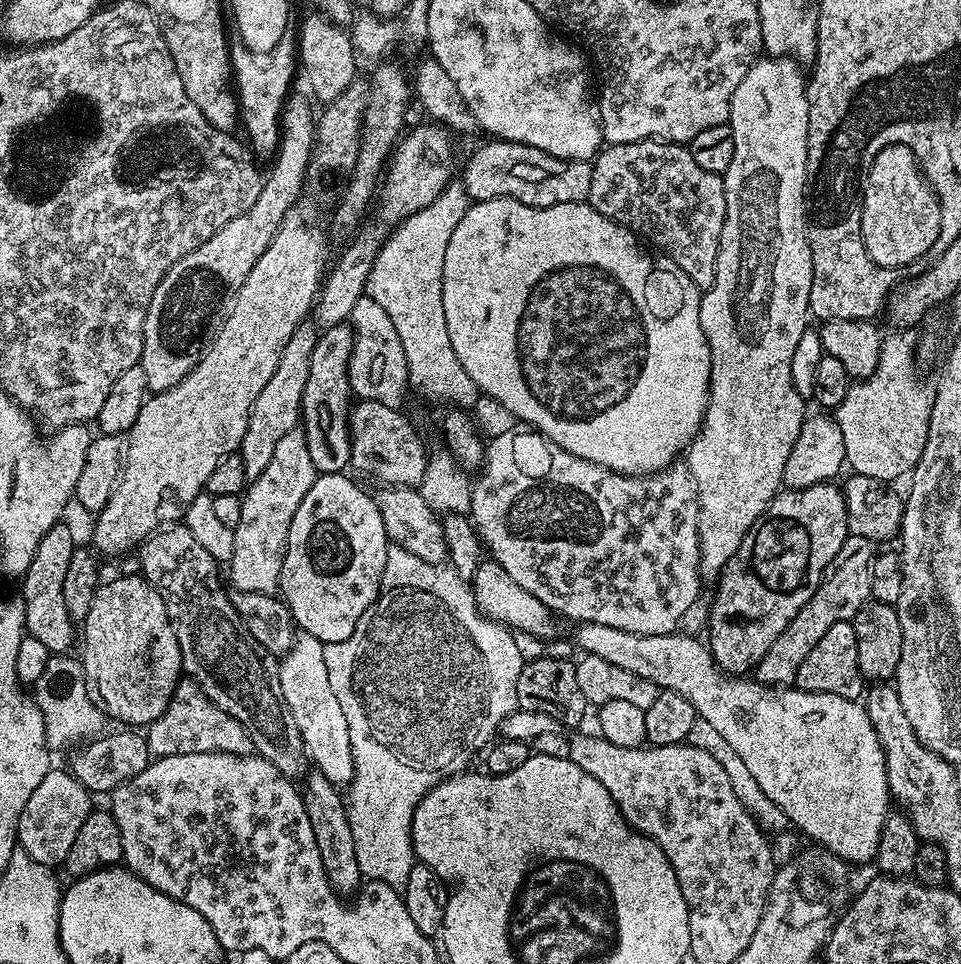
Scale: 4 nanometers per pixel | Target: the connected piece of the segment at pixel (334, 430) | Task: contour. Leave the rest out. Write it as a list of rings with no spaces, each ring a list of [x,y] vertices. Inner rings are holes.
[[[347,323],[330,326],[323,329],[316,337],[314,355],[310,357],[310,378],[306,378],[306,390],[300,403],[302,409],[302,431],[306,438],[310,458],[314,461],[317,473],[344,472],[347,464],[353,463],[352,458],[352,427],[348,424],[348,417],[352,410],[354,397],[350,378],[348,377],[348,363],[352,353],[352,330]]]

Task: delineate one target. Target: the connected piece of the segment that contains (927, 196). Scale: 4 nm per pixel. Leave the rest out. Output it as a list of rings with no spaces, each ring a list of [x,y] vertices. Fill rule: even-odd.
[[[888,146],[885,150],[879,151],[874,158],[874,162],[868,168],[868,173],[864,177],[862,184],[862,199],[860,211],[860,233],[863,236],[863,244],[871,260],[882,268],[900,269],[918,258],[922,257],[928,250],[935,247],[940,228],[940,206],[938,195],[927,177],[917,172],[900,172],[900,164],[896,170],[894,162],[894,172],[892,172],[892,156],[900,154],[901,147]]]

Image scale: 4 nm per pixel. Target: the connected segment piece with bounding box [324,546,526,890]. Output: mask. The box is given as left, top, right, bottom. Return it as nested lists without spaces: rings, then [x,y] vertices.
[[[392,546],[388,549],[386,566],[380,583],[380,594],[375,604],[366,610],[366,614],[362,614],[350,638],[324,646],[326,674],[330,678],[330,687],[338,697],[338,706],[342,706],[342,714],[346,714],[346,726],[350,730],[354,770],[346,788],[346,803],[350,830],[354,834],[354,854],[358,854],[361,877],[368,880],[381,880],[383,884],[388,884],[397,890],[404,889],[406,882],[410,882],[410,870],[416,860],[416,851],[412,849],[412,820],[415,818],[416,808],[436,785],[450,776],[465,771],[469,767],[468,759],[479,748],[487,749],[493,743],[500,724],[518,708],[516,703],[518,678],[524,669],[526,656],[520,653],[520,644],[515,638],[517,639],[505,625],[490,619],[477,608],[471,583],[462,579],[453,568],[444,564],[422,562],[422,558],[414,558],[410,550]]]

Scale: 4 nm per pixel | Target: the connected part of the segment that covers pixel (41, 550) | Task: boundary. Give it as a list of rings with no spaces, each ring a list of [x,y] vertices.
[[[67,523],[55,524],[46,530],[46,538],[38,542],[38,550],[34,550],[34,562],[30,562],[30,570],[22,578],[24,592],[24,626],[29,637],[38,639],[51,654],[64,654],[72,643],[77,643],[78,628],[72,625],[72,616],[68,613],[69,597],[63,594],[63,582],[66,570],[69,569],[71,556],[78,547],[78,541],[72,537]]]

